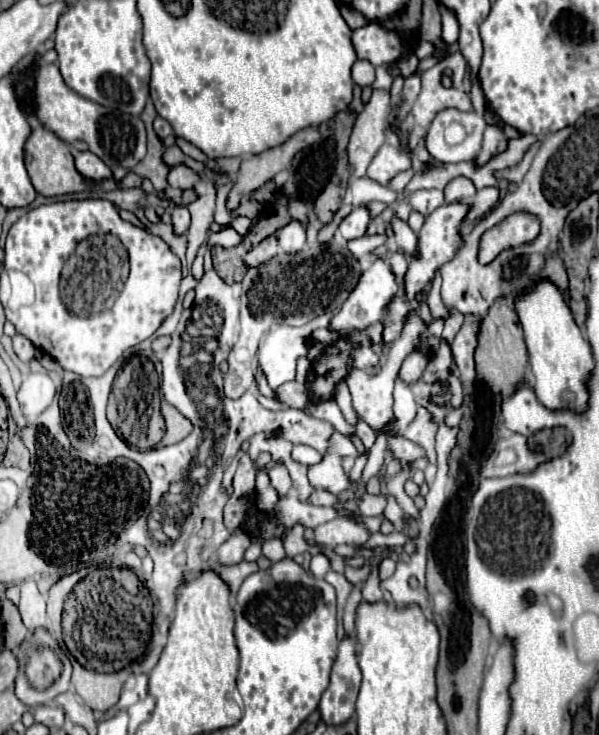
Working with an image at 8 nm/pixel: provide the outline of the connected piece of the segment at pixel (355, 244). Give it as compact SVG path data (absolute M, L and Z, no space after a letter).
M386 234L362 236L362 238L358 238L358 240L350 240L350 242L348 242L348 250L350 250L352 254L362 256L362 254L368 254L370 250L374 250L374 248L382 246L384 242L386 242Z

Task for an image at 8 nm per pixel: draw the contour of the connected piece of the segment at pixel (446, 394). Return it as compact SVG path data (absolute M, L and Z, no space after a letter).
M436 378L432 382L430 394L428 394L428 404L434 404L434 406L450 406L450 400L452 400L450 384L446 382L446 378Z

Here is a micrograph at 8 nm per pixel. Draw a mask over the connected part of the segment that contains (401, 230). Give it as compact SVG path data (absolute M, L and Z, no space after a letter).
M394 216L394 218L392 218L392 230L394 230L394 238L396 238L396 242L398 242L398 250L406 252L408 256L414 254L414 252L416 252L418 238L416 238L416 234L410 230L408 222L404 222L404 220L400 220L398 216Z

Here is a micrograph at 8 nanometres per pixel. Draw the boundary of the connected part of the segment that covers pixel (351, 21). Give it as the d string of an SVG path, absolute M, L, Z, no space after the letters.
M342 6L342 8L340 8L340 12L342 12L342 16L344 16L346 24L348 24L352 30L358 30L358 28L368 26L368 20L366 20L366 18L362 18L362 14L358 14L354 8L350 8L350 6Z

